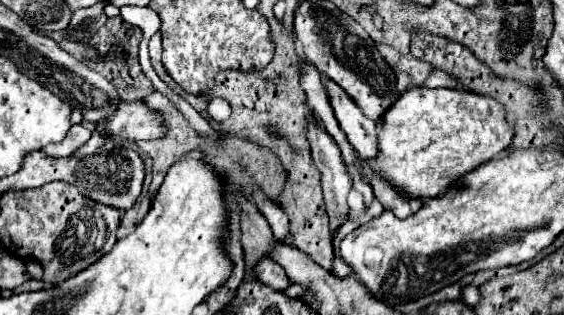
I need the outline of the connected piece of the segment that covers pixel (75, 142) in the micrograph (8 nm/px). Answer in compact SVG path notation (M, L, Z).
M73 125L69 135L61 141L61 143L51 143L49 147L45 147L43 151L47 155L71 155L73 151L77 151L79 147L83 147L91 137L91 131L85 129L83 125Z

